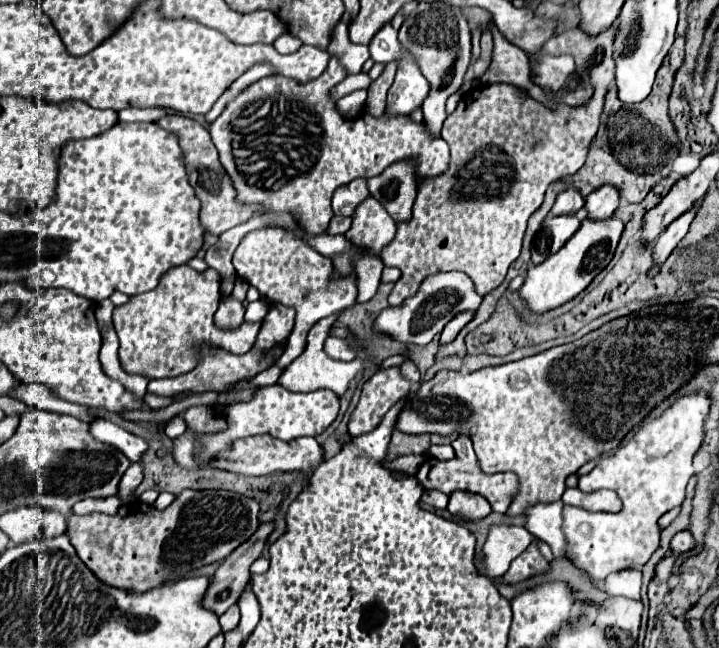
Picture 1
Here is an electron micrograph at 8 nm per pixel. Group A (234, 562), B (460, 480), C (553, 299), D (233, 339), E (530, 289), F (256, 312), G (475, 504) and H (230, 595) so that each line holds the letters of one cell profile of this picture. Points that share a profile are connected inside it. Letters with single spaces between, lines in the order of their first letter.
A H
B
C E
D
F
G

